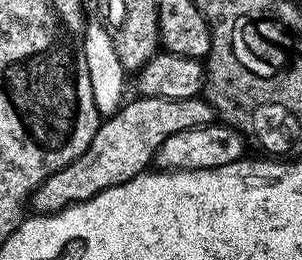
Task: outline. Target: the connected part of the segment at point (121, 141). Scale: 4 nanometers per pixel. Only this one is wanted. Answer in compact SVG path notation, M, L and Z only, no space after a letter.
M137 96L135 100L129 100L117 113L101 120L94 139L90 139L90 147L86 147L74 163L62 167L62 171L54 171L54 175L33 191L30 205L36 208L33 210L37 214L65 212L71 205L94 199L94 195L140 176L155 162L156 152L170 135L190 131L190 127L206 127L217 120L216 113L203 96L190 99Z

